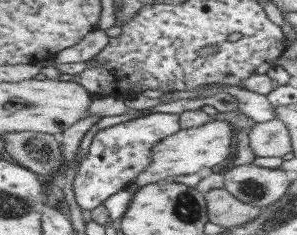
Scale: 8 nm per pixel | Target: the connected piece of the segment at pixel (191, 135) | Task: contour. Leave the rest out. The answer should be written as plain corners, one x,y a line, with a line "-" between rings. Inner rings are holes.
210,121
198,127
182,129
158,141
150,147
150,165
142,169
132,181
138,186
148,185
160,181
171,180
175,175
196,173
198,169
213,165
226,165
230,157
234,156
234,125
226,121

